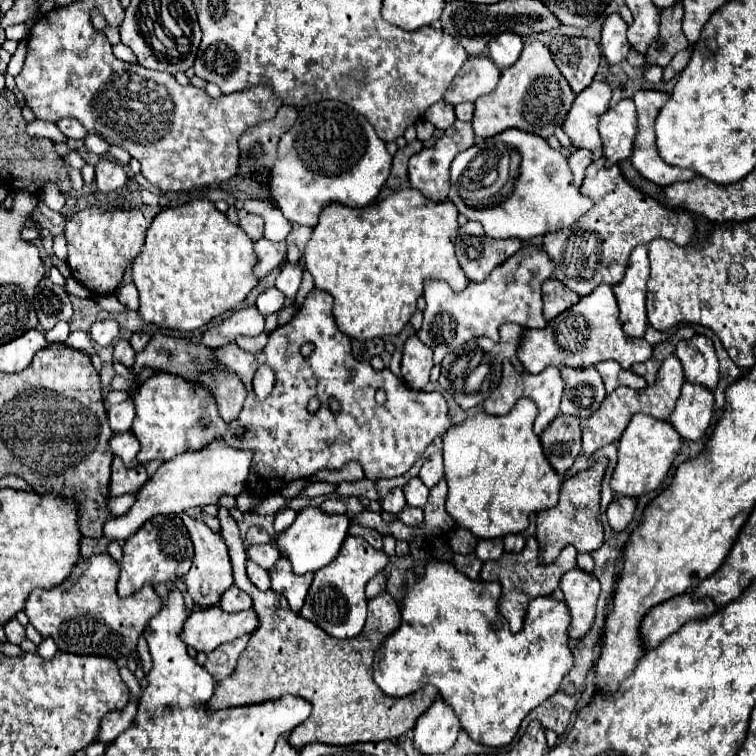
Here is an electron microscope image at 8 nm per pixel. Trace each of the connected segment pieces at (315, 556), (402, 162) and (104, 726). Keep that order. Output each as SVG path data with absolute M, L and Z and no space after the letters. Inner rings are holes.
M308 505L296 515L294 523L276 537L276 547L280 549L282 555L290 559L294 573L304 575L308 571L318 571L326 567L338 555L348 535L348 527L350 527L350 519L346 515L328 515L320 507Z
M414 141L414 143L408 143L404 149L398 149L398 153L394 155L394 161L392 161L392 173L390 173L388 181L386 181L388 187L400 189L402 185L406 185L406 181L408 181L408 159L414 153L422 151L422 147L424 145L420 141Z
M128 701L124 709L118 709L118 711L112 711L108 713L108 717L104 717L104 721L100 723L100 733L98 733L98 741L102 743L110 743L114 741L124 729L128 729L136 717L136 711L138 711L138 701Z

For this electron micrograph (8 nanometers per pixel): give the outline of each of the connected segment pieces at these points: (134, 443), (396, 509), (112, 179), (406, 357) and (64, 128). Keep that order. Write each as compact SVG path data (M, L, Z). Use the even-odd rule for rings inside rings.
M132 431L114 433L112 439L110 439L110 447L112 447L114 455L118 455L124 461L124 465L128 465L128 467L136 467L138 465L136 455L138 455L140 445L138 445L138 439L134 437Z
M400 487L392 489L384 499L382 499L382 509L388 511L388 513L400 513L400 509L404 509L406 505L406 499L404 499L404 493Z
M100 159L96 165L96 185L102 193L116 193L118 189L124 189L128 181L128 175L124 167L118 161Z
M412 335L404 345L402 377L412 389L424 389L432 369L432 349Z
M70 117L60 119L60 121L58 121L58 129L60 129L68 139L84 139L84 137L88 135L88 131L80 125L80 121L70 119Z

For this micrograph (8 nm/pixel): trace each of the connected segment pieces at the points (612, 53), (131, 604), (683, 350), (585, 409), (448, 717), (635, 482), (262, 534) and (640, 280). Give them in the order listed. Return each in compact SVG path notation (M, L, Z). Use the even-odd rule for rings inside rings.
M612 13L606 17L602 27L602 53L608 63L622 63L630 51L630 43L626 39L628 23L620 17L620 13Z
M92 555L80 561L70 577L52 589L34 589L26 601L26 615L42 637L52 637L60 651L76 655L100 657L130 657L136 653L138 639L148 621L160 611L160 597L152 585L144 585L128 599L118 597L118 563L108 555ZM122 641L122 643L120 643ZM120 643L120 647L118 647Z
M694 335L688 341L678 341L676 357L684 367L686 381L704 385L706 389L714 391L718 383L718 357L710 339Z
M562 367L560 373L566 383L560 411L580 419L590 417L606 397L604 383L596 367Z
M438 697L434 705L416 721L414 727L414 745L420 753L446 753L460 731L460 721L450 705Z
M636 413L630 419L618 443L618 465L610 479L612 491L626 497L640 497L644 493L658 489L666 479L672 461L676 459L680 445L682 445L682 439L668 421L660 421L650 415Z
M250 527L248 533L246 533L246 541L250 545L260 545L260 543L268 543L270 537L268 537L268 533L262 527Z
M636 247L630 255L624 279L614 285L614 295L620 305L622 329L628 337L644 337L646 319L646 281L648 281L648 247Z

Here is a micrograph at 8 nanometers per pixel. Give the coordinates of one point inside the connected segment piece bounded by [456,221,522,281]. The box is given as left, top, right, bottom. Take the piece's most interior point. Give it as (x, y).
(478, 255)

